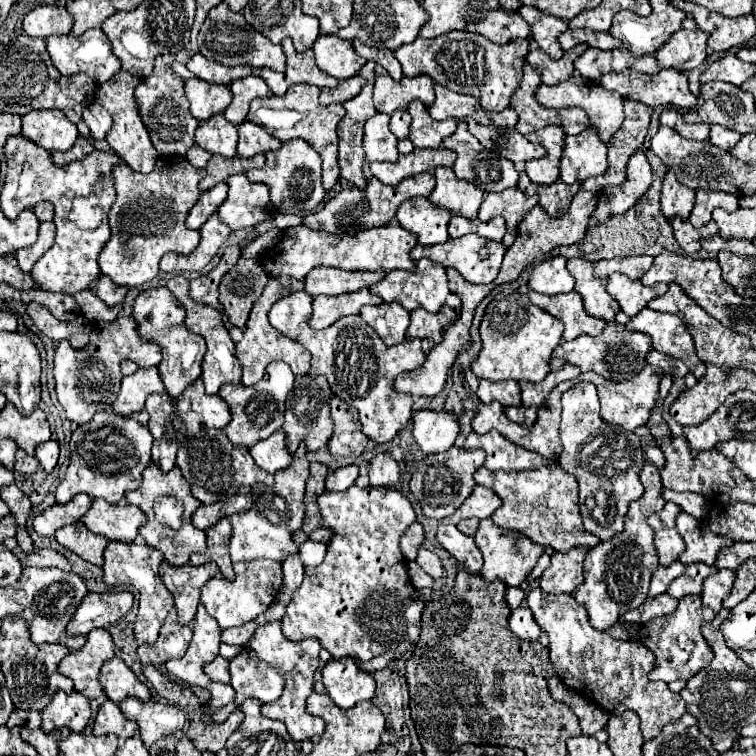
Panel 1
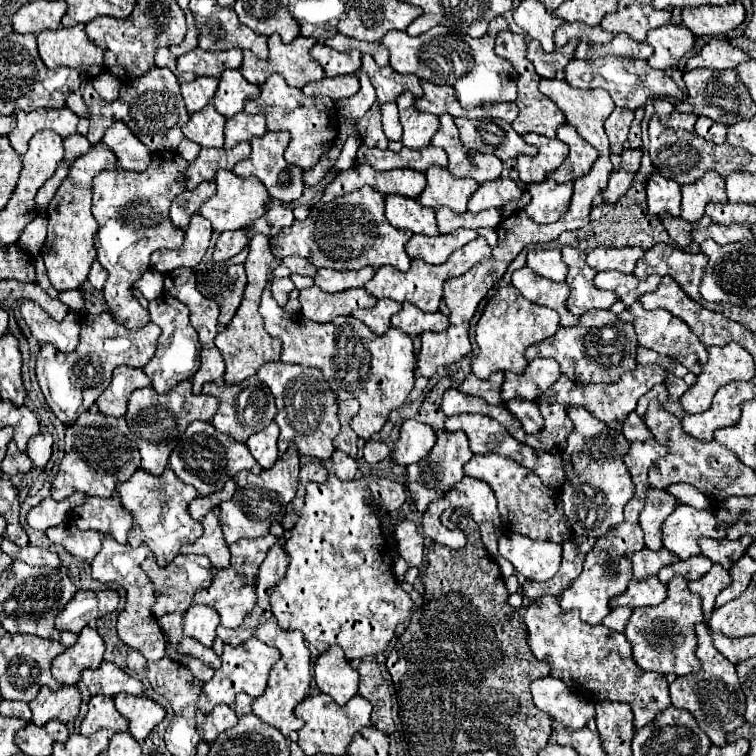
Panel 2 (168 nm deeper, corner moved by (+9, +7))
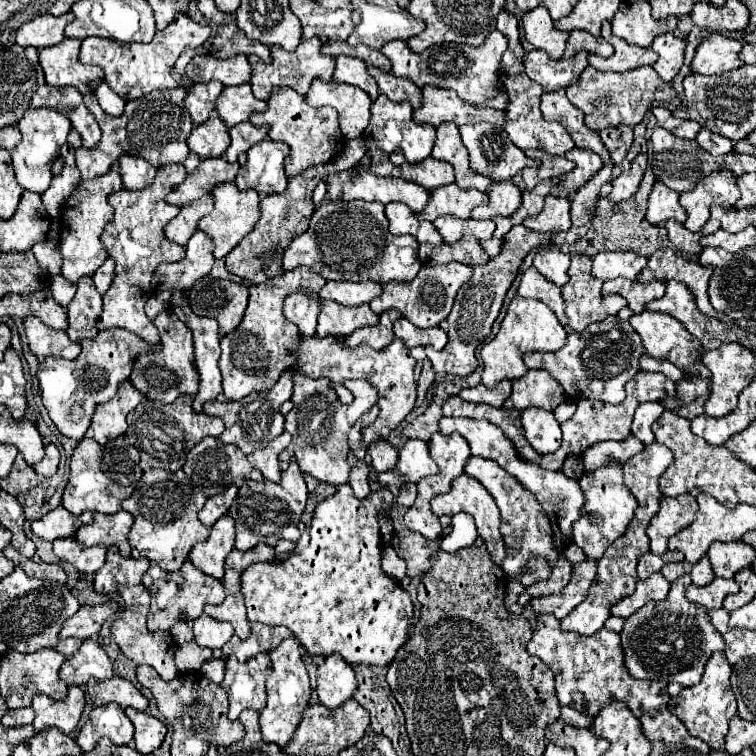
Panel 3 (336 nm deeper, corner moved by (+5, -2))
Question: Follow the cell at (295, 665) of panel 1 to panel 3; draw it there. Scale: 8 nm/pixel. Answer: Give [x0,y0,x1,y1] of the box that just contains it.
[259,637,311,747]

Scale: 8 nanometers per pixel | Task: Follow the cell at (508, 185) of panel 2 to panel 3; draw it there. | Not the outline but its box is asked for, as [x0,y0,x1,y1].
[471,181,521,219]

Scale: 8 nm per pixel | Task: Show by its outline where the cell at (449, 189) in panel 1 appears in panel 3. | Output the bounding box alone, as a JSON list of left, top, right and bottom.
[417,183,487,221]

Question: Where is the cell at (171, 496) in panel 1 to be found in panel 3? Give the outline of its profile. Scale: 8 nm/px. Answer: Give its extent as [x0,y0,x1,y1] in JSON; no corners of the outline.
[123,469,209,571]

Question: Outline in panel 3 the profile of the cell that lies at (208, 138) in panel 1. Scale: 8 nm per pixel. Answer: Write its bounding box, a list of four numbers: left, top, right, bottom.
[187,117,229,159]

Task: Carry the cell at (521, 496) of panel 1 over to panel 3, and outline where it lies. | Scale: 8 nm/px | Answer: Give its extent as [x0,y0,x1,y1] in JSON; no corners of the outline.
[465,455,555,577]

